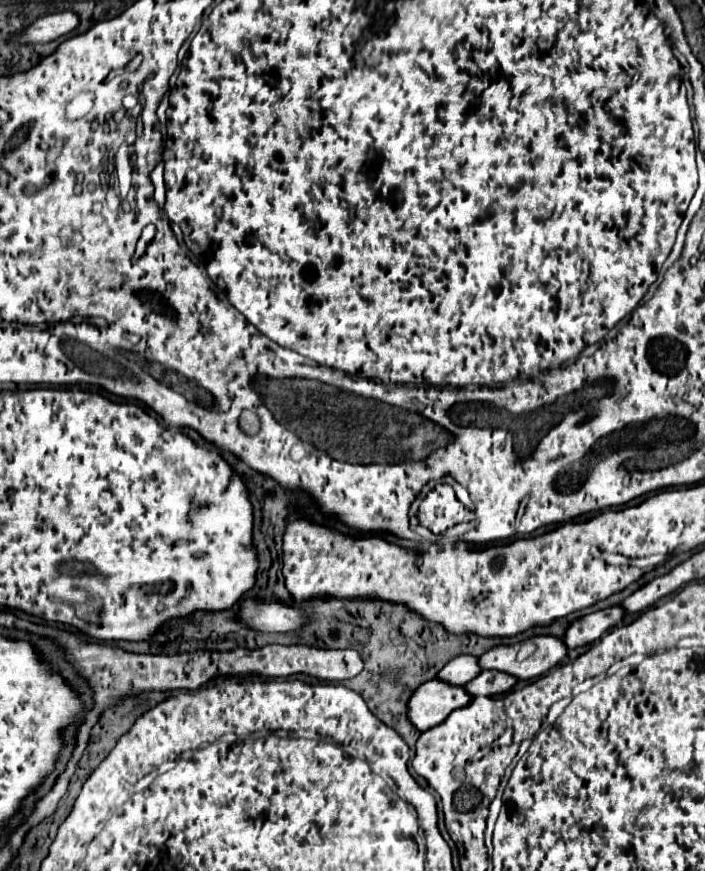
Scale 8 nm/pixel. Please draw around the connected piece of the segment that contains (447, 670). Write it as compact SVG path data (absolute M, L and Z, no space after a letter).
M458 655L454 659L450 659L440 671L438 671L438 679L448 683L448 685L466 685L468 681L472 681L482 669L478 667L478 659L472 655Z

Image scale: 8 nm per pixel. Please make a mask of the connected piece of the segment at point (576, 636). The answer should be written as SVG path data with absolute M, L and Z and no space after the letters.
M614 605L608 609L600 609L594 613L588 613L580 619L576 619L564 635L564 645L568 645L568 649L576 649L588 643L594 643L596 639L600 639L606 631L610 631L614 625L618 625L624 617L624 609Z

